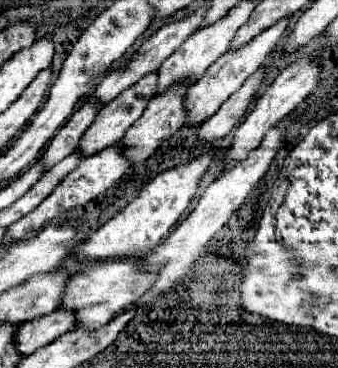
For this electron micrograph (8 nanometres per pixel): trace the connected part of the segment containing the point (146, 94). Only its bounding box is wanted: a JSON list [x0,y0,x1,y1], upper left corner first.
[79,73,159,155]

